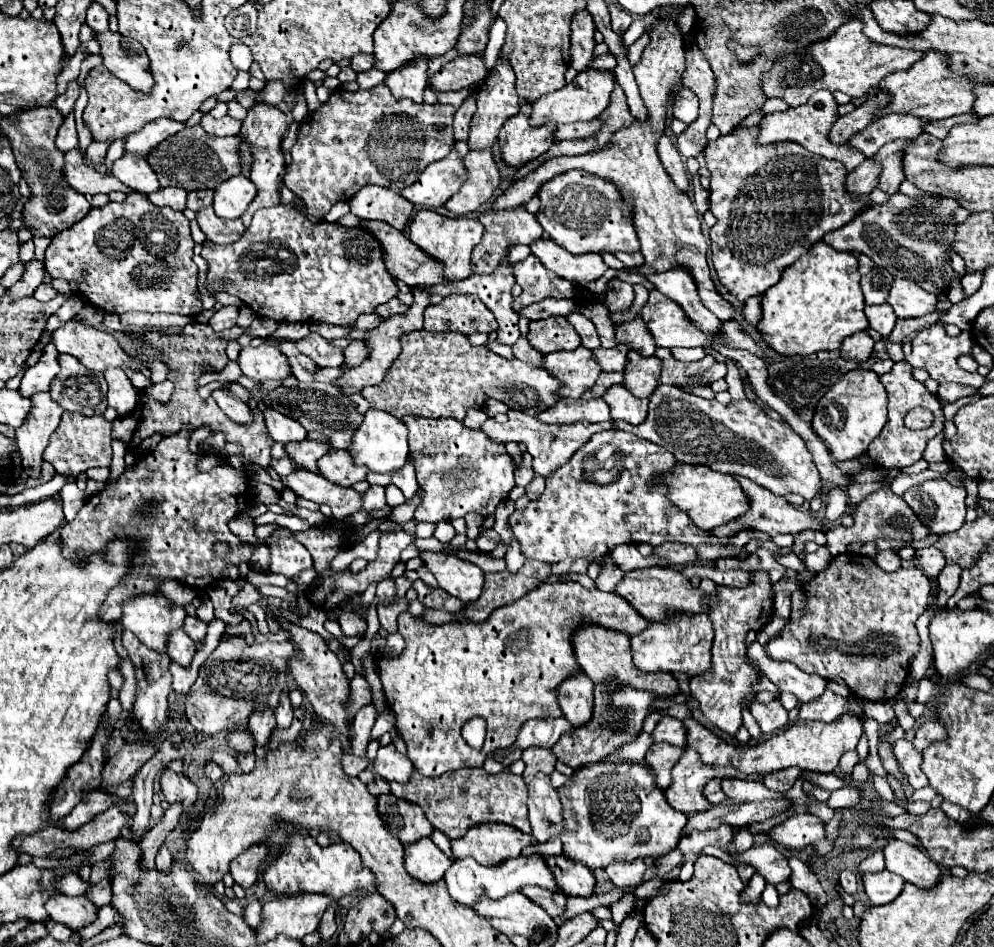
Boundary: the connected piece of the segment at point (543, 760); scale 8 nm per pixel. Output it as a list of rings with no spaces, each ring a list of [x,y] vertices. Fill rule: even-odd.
[[[530,746],[522,752],[522,760],[526,764],[526,770],[522,774],[524,782],[528,784],[530,778],[534,778],[536,772],[544,772],[544,774],[552,774],[554,766],[556,766],[556,756],[548,750],[548,748],[540,748],[540,746]]]

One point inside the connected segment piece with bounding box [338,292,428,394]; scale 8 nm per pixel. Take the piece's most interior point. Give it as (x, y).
(383, 342)

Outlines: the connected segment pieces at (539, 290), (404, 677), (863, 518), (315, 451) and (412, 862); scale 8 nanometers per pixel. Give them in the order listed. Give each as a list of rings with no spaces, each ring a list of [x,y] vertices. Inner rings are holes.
[[[530,254],[526,260],[514,264],[514,276],[516,276],[516,282],[522,286],[522,294],[518,298],[514,298],[514,302],[512,302],[516,312],[522,310],[524,306],[528,306],[532,302],[540,302],[548,296],[574,298],[574,300],[582,302],[582,298],[580,298],[582,288],[574,286],[574,284],[558,278],[550,270],[546,270],[534,254]]]
[[[556,582],[556,584],[542,584],[538,588],[534,588],[532,592],[528,592],[526,596],[522,596],[520,600],[516,600],[514,604],[508,604],[508,606],[502,606],[498,610],[494,610],[490,614],[490,618],[486,618],[486,622],[448,622],[448,624],[428,624],[424,622],[422,618],[414,618],[410,614],[400,614],[398,616],[398,632],[404,636],[404,642],[406,642],[406,648],[400,656],[396,658],[380,658],[378,660],[378,668],[380,668],[380,680],[382,680],[382,688],[384,688],[384,694],[386,694],[386,700],[390,704],[390,708],[394,710],[396,714],[396,728],[400,732],[400,736],[404,738],[406,746],[408,746],[408,758],[414,762],[414,767],[418,768],[420,774],[424,776],[438,776],[438,774],[444,774],[444,772],[450,772],[450,770],[458,770],[458,768],[464,768],[464,766],[482,766],[486,756],[490,752],[494,752],[496,748],[506,748],[506,746],[512,746],[514,738],[516,738],[516,732],[518,728],[530,720],[530,718],[558,718],[562,716],[562,710],[558,706],[558,686],[580,672],[578,668],[578,660],[574,656],[574,648],[572,648],[572,636],[574,632],[580,628],[580,626],[602,626],[606,630],[616,630],[616,632],[624,632],[628,636],[634,636],[634,634],[640,634],[644,632],[648,626],[650,626],[650,620],[642,618],[642,614],[638,614],[634,610],[634,606],[630,606],[630,602],[624,602],[622,596],[618,596],[616,592],[600,592],[600,590],[586,590],[582,588],[578,582]],[[474,716],[480,716],[488,722],[488,734],[486,734],[486,742],[484,742],[484,748],[482,752],[470,748],[464,738],[460,736],[460,728],[466,720],[474,718]]]
[[[888,488],[888,492],[872,492],[872,494],[868,494],[860,504],[854,506],[854,526],[852,528],[838,526],[838,528],[824,532],[824,536],[826,536],[824,548],[834,558],[836,554],[846,552],[848,544],[853,542],[872,542],[876,538],[924,540],[928,536],[928,528],[924,528],[922,522],[916,518],[916,514],[910,510],[910,506],[906,506],[906,502],[900,496],[892,494],[892,490]]]
[[[304,440],[304,442],[290,442],[286,444],[286,452],[290,460],[294,460],[296,466],[302,466],[306,470],[318,472],[318,458],[330,450],[328,442],[316,442],[316,440]]]
[[[420,838],[404,848],[404,868],[420,882],[430,884],[442,880],[450,866],[452,860],[430,838]]]

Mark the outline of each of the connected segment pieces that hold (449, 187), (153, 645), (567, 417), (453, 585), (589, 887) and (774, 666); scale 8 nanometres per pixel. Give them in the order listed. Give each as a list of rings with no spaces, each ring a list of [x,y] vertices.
[[[454,148],[444,160],[430,164],[420,174],[418,182],[408,186],[402,196],[416,206],[432,210],[444,206],[444,202],[460,190],[462,182],[466,182],[466,166]]]
[[[144,594],[124,604],[122,626],[132,630],[150,650],[166,654],[170,630],[182,628],[186,612],[164,594]]]
[[[592,398],[592,400],[558,400],[556,406],[550,410],[544,410],[538,414],[542,422],[550,424],[570,424],[578,420],[588,420],[588,422],[606,422],[610,420],[610,408],[602,398]]]
[[[428,550],[420,552],[420,558],[424,560],[424,566],[436,576],[438,584],[462,602],[472,602],[482,592],[484,572],[476,564],[462,560],[456,554]]]
[[[564,854],[548,856],[546,864],[558,882],[558,888],[566,896],[590,896],[594,892],[594,874],[590,868],[568,860]]]
[[[756,640],[752,644],[748,644],[746,654],[760,668],[762,676],[766,676],[770,682],[774,682],[778,686],[778,690],[794,694],[800,702],[810,702],[814,698],[818,698],[826,688],[824,678],[820,678],[816,674],[806,674],[806,672],[798,670],[798,666],[794,666],[792,662],[778,662],[774,658],[770,658],[766,654],[764,646],[758,644]]]

